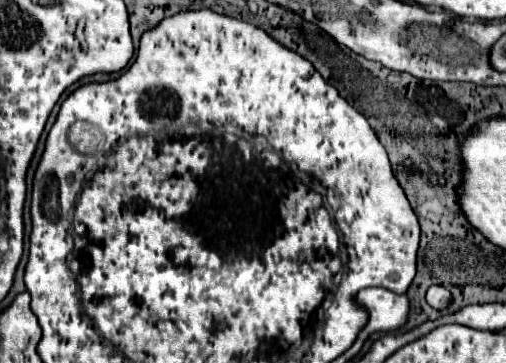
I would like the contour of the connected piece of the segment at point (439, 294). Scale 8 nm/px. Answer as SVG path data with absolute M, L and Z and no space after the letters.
M431 286L431 288L427 290L427 302L429 302L433 308L437 308L437 310L447 308L447 306L451 304L451 300L453 300L453 296L451 296L449 290L445 290L443 286Z

